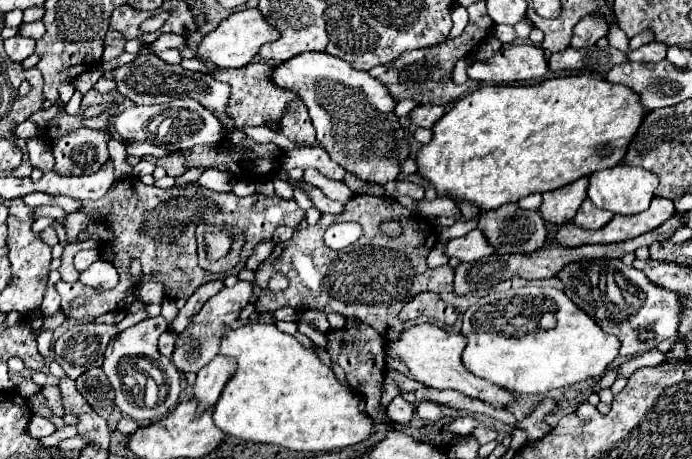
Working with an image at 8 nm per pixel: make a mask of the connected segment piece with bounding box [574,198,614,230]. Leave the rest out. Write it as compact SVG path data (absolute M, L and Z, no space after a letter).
M586 198L586 200L582 202L582 206L578 208L574 220L576 220L576 224L580 224L582 228L598 230L598 228L602 228L604 224L608 224L612 216L614 216L612 212L604 212L604 210L596 208L596 206Z

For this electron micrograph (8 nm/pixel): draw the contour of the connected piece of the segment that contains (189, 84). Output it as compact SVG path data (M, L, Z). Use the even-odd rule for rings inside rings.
M136 56L130 64L120 66L114 72L114 80L118 84L118 92L130 98L134 104L166 104L168 100L180 100L180 98L192 98L198 100L208 112L220 114L224 118L230 118L228 112L228 96L230 88L224 82L218 82L212 78L212 74L204 72L192 72L182 68L180 64L168 64L160 60L158 56Z

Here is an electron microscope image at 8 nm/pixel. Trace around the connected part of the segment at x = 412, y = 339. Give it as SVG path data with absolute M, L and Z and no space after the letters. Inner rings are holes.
M418 324L408 328L406 332L400 332L400 338L394 342L386 342L386 356L398 356L400 362L404 362L410 370L410 374L436 390L456 390L470 398L480 398L492 406L506 406L512 400L512 394L504 388L498 388L496 384L472 376L460 362L460 354L464 350L466 338L460 334L450 334L434 324Z

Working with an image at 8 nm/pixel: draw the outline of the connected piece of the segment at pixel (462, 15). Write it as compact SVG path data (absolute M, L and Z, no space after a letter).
M454 6L452 8L452 30L450 30L450 36L448 38L456 38L456 36L460 36L462 34L462 30L466 28L466 24L468 24L468 12L466 12L466 8L462 8L462 6Z

